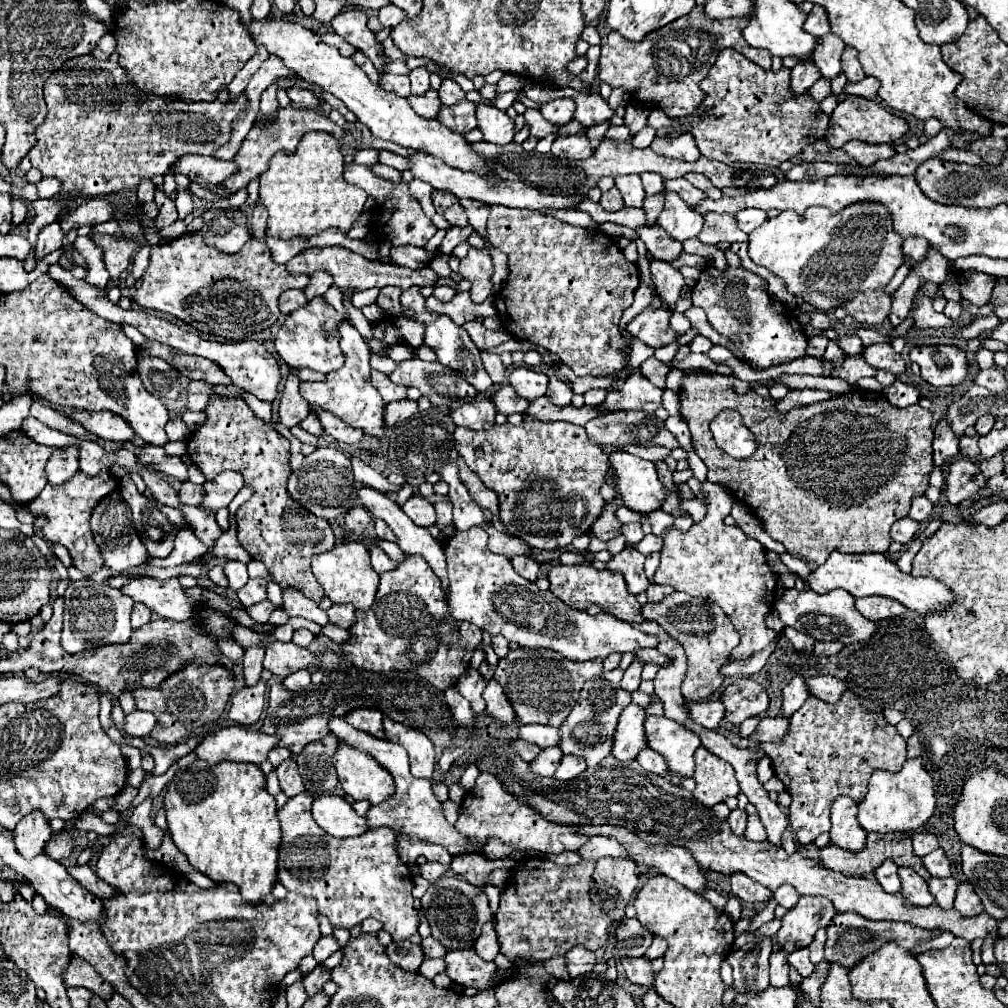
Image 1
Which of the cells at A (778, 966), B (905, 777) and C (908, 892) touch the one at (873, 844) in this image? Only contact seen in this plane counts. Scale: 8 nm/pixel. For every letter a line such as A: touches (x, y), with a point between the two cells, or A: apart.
A: apart
B: touches (889, 831)
C: touches (915, 871)

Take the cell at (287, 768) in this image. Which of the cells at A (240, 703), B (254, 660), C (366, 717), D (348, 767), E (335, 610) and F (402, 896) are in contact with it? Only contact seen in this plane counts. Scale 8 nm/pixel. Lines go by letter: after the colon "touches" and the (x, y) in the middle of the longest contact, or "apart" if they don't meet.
A: apart
B: apart
C: apart
D: apart
E: apart
F: touches (297, 794)

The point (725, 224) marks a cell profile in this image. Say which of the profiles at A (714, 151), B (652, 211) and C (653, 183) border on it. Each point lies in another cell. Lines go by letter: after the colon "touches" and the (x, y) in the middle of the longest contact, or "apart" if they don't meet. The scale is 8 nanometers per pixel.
A: apart
B: apart
C: apart

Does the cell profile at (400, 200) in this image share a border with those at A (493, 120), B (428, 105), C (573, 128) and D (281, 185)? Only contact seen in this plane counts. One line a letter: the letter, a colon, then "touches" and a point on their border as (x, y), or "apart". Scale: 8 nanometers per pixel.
A: apart
B: apart
C: apart
D: touches (352, 184)

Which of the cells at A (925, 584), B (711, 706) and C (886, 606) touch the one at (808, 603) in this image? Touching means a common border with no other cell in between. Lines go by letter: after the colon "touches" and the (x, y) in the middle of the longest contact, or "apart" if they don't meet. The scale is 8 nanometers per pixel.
A: touches (831, 590)
B: apart
C: touches (861, 612)

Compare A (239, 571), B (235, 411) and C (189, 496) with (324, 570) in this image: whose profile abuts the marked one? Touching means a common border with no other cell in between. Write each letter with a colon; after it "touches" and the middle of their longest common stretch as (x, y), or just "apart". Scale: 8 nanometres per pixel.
A: apart
B: touches (313, 572)
C: apart

